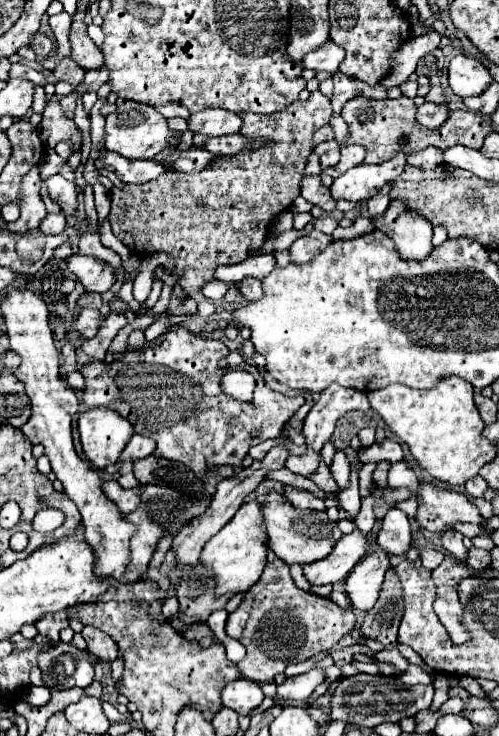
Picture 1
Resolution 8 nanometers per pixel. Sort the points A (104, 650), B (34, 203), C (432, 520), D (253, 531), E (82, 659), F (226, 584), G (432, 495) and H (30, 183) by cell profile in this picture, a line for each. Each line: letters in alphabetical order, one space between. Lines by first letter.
A
B H
C G
D F
E

